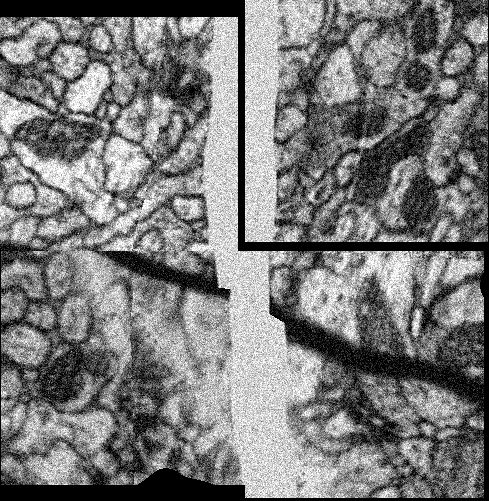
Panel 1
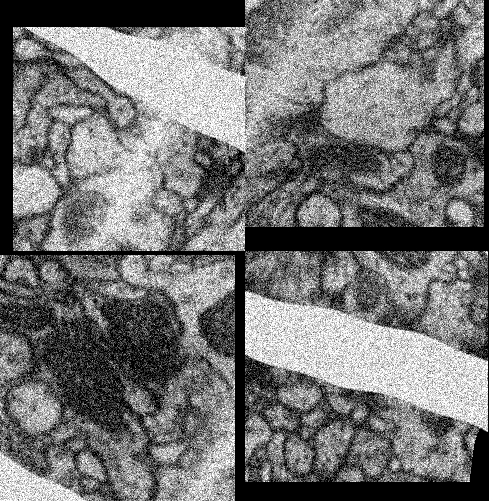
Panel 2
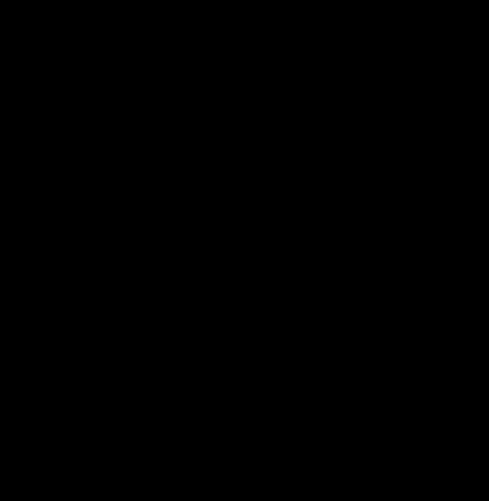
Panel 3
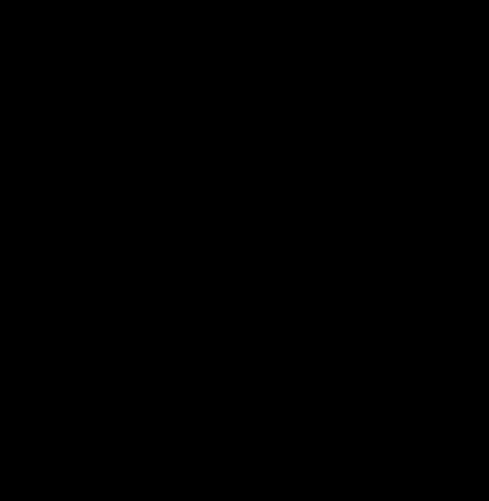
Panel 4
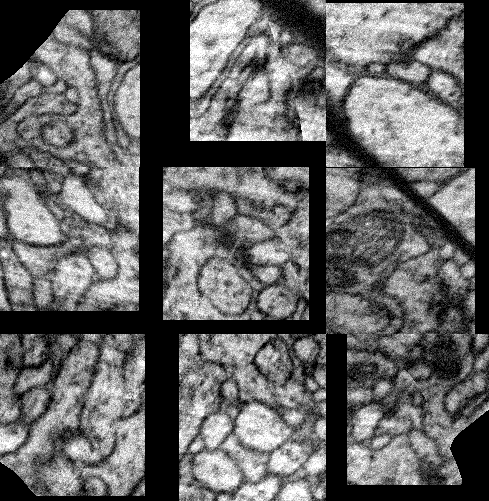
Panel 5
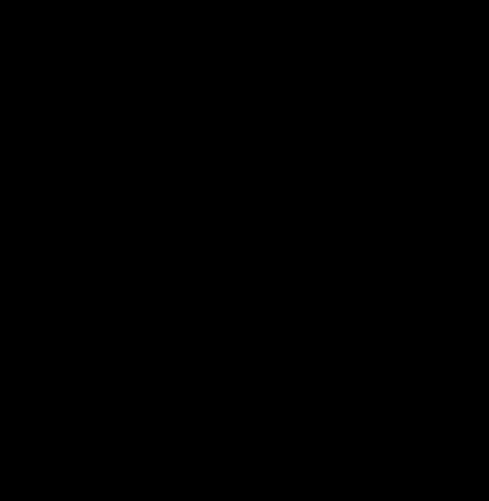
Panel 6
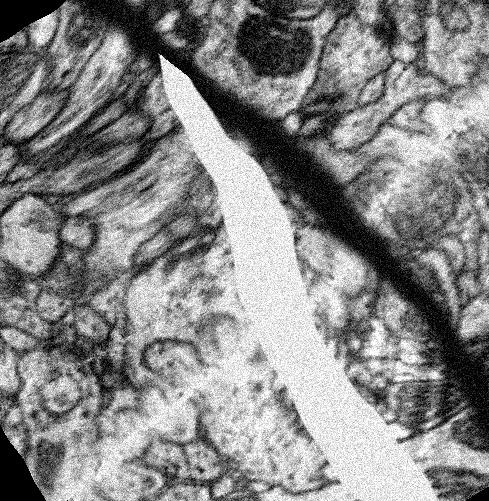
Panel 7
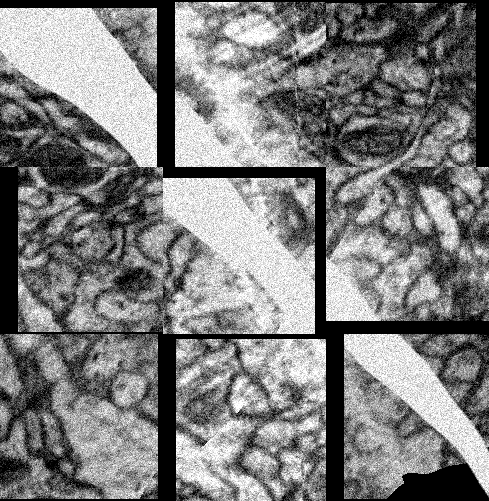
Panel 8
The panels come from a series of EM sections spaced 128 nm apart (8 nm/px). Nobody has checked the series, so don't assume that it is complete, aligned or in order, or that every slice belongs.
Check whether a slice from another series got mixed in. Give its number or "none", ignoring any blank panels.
none

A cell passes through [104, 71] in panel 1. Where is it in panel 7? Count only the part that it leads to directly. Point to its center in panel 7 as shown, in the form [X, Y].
[27, 235]

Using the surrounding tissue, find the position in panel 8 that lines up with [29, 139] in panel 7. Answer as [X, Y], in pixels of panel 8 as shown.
[7, 409]

